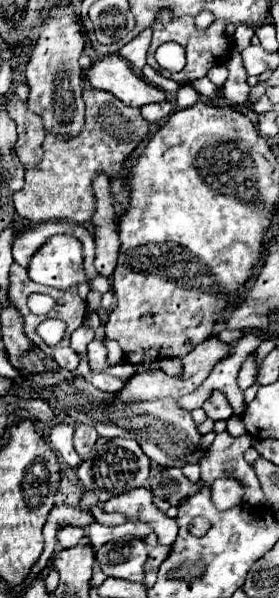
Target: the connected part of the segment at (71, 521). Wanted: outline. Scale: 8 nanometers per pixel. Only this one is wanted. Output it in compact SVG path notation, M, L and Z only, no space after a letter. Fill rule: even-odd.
M59 505L53 507L49 513L49 519L43 527L43 537L45 537L45 549L53 549L57 545L57 531L59 527L65 525L75 525L75 527L87 527L95 523L93 515L89 511L83 511L79 507L71 507L71 505Z

